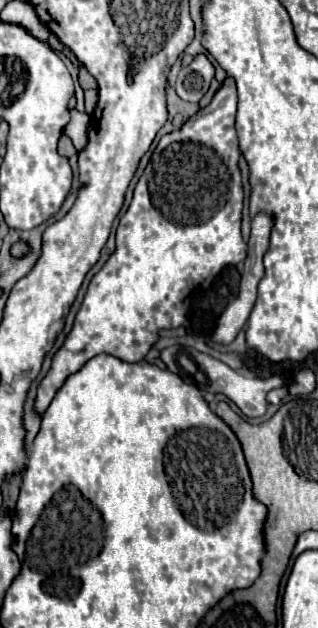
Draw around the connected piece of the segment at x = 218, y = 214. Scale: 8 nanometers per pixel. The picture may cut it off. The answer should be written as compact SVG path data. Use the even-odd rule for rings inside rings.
M228 76L206 108L188 118L180 130L160 138L150 164L134 188L134 198L116 228L116 250L100 272L92 276L70 334L54 354L48 374L36 388L34 412L44 414L62 382L92 356L112 354L124 362L144 360L148 350L156 344L160 330L178 328L186 320L190 294L208 290L224 266L234 266L246 258L246 242L240 234L242 176L238 168L240 156L234 116L236 84L234 78ZM220 164L226 166L226 172L220 172Z

